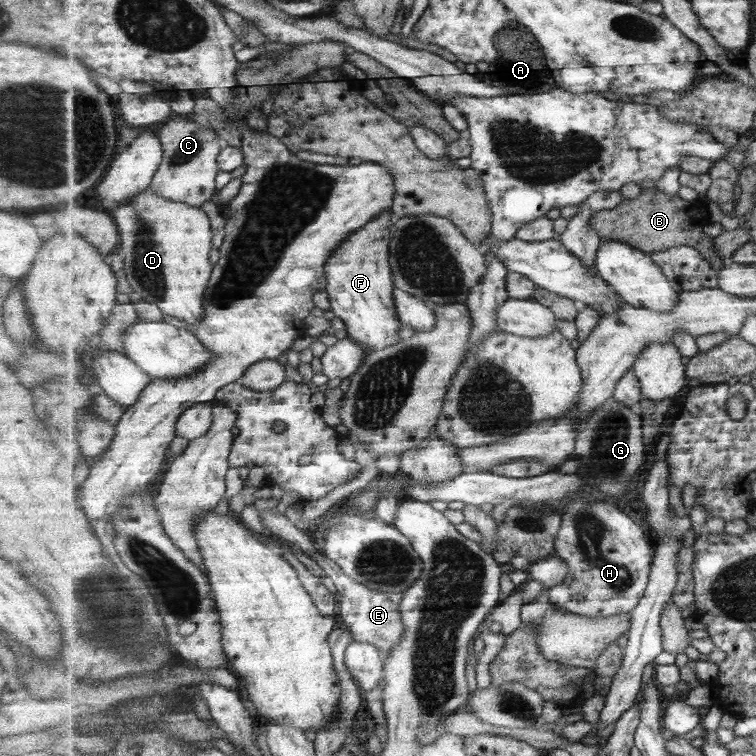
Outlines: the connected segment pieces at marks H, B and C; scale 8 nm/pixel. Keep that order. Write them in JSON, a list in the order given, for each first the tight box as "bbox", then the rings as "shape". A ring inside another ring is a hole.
[{"bbox":[546,492,656,617],"shape":[[[588,492],[569,498],[562,514],[562,527],[556,539],[556,556],[569,565],[567,578],[549,590],[546,598],[561,609],[588,617],[608,617],[631,613],[646,595],[650,583],[651,568],[654,567],[656,545],[651,534],[637,524],[621,509],[601,500],[593,500]]]},{"bbox":[591,187,726,271],"shape":[[[654,187],[652,189],[642,190],[639,195],[633,199],[622,199],[621,203],[613,209],[603,209],[595,211],[591,218],[591,227],[595,229],[602,240],[621,240],[625,244],[633,245],[635,248],[642,249],[646,253],[661,252],[671,247],[691,246],[696,248],[711,263],[711,266],[718,271],[726,265],[726,261],[715,253],[715,237],[707,236],[703,232],[703,226],[708,223],[704,209],[705,199],[697,198],[692,202],[685,201],[677,194],[667,194]]]},{"bbox":[150,115,223,207],"shape":[[[174,115],[165,124],[157,128],[162,140],[164,157],[155,173],[150,188],[167,200],[202,207],[218,192],[215,178],[219,174],[218,154],[223,148],[221,136],[210,126],[206,119],[193,119],[193,115]]]}]

